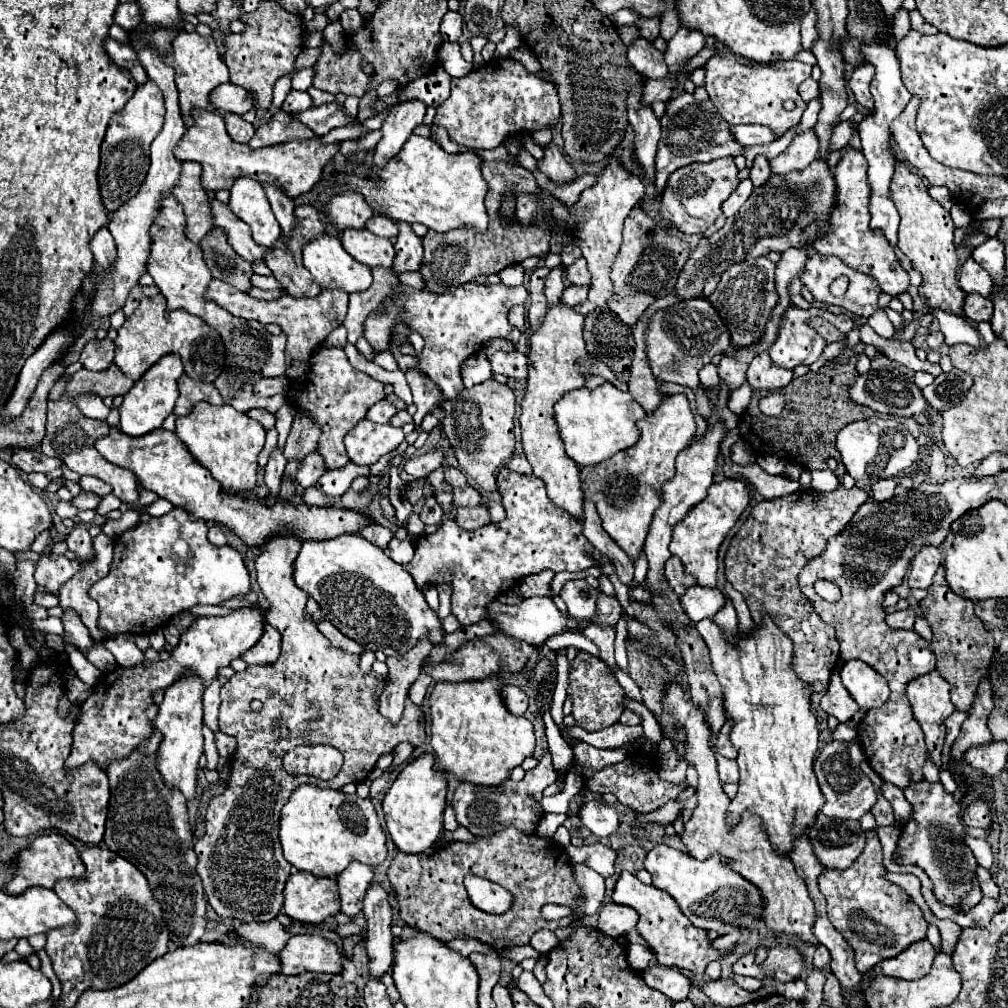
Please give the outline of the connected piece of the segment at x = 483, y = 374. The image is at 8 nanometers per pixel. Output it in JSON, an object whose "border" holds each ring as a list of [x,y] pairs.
{"border":[[[475,352],[473,356],[469,356],[461,366],[461,374],[463,374],[465,386],[475,386],[479,382],[489,380],[493,372],[491,372],[491,366],[489,366],[485,352]]]}

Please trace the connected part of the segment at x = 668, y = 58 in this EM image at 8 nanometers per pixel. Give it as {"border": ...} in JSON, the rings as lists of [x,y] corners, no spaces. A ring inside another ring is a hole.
{"border":[[[681,26],[677,34],[669,40],[669,48],[665,52],[665,62],[671,72],[677,72],[679,66],[695,56],[705,44],[705,36],[701,36],[701,30],[689,30]]]}

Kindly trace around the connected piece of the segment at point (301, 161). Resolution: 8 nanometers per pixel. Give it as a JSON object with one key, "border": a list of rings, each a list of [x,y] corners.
{"border":[[[193,110],[191,114],[195,118],[195,124],[187,128],[183,140],[175,148],[175,156],[183,162],[195,160],[203,166],[201,184],[207,192],[231,190],[235,178],[249,176],[261,184],[281,188],[281,192],[289,198],[297,198],[309,192],[321,180],[323,168],[337,154],[337,148],[339,148],[339,144],[325,146],[319,142],[319,138],[311,138],[311,140],[291,140],[285,144],[253,150],[247,144],[239,144],[229,138],[225,130],[225,122],[217,112]]]}

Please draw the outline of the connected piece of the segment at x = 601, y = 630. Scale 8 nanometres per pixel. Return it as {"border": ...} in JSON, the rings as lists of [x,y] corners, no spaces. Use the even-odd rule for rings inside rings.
{"border":[[[589,624],[583,630],[583,636],[589,638],[591,642],[595,642],[595,646],[599,648],[599,652],[609,652],[609,668],[615,670],[615,658],[613,658],[613,640],[615,640],[615,628],[611,626],[599,626],[599,624]]]}

